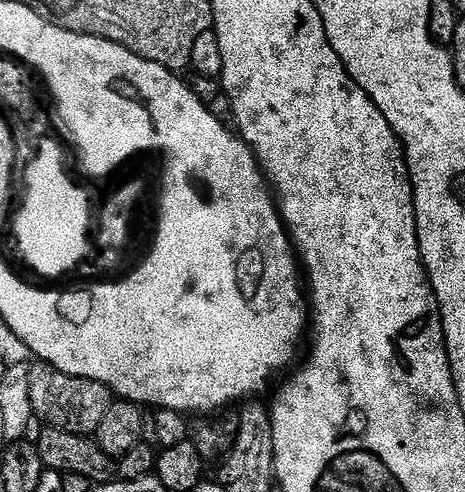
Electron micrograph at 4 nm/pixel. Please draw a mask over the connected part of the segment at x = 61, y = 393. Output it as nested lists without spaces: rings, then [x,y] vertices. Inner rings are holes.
[[[43,363],[33,364],[30,368],[30,403],[32,404],[32,411],[39,420],[40,417],[44,420],[43,424],[45,426],[61,429],[79,437],[92,437],[98,431],[98,423],[102,423],[102,418],[105,417],[108,408],[112,406],[113,400],[114,397],[110,390],[94,379],[66,375],[54,366]]]

